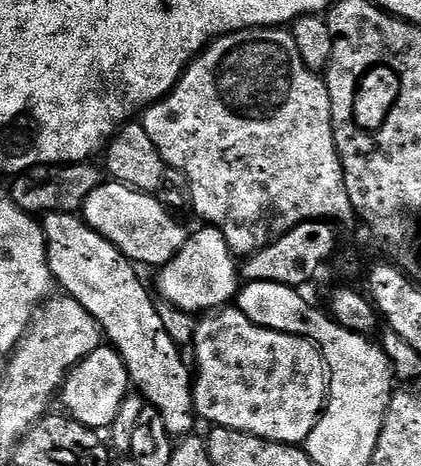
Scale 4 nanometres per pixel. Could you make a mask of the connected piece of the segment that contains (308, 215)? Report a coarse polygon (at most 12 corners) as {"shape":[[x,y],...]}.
{"shape":[[291,31],[212,41],[142,113],[233,253],[353,215]]}

